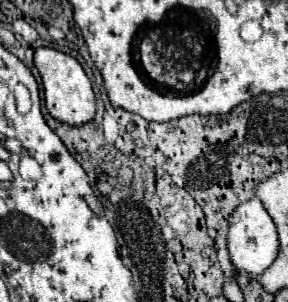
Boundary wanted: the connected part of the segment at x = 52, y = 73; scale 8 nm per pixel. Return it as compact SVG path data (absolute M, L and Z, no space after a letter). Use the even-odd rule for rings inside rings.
M38 48L34 52L34 64L42 76L46 108L54 120L58 120L62 124L70 124L70 126L82 126L82 124L94 120L96 98L92 92L92 82L86 76L86 72L82 70L82 66L78 64L78 60L74 60L68 54L58 52L54 48Z

